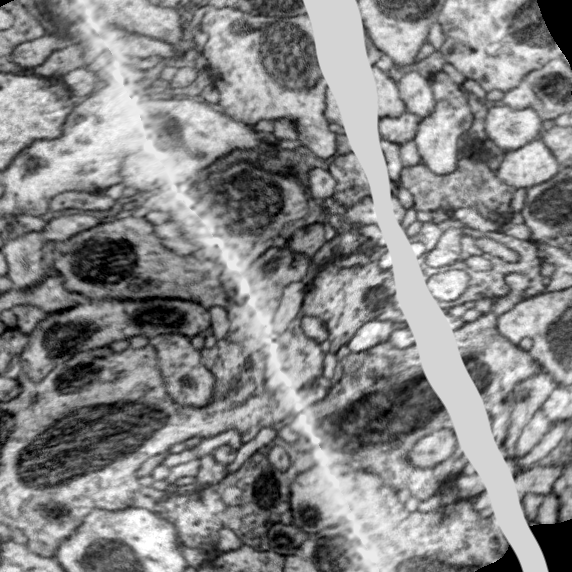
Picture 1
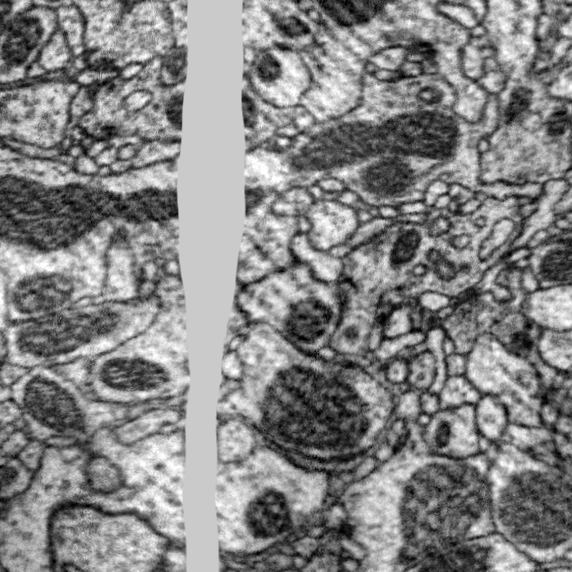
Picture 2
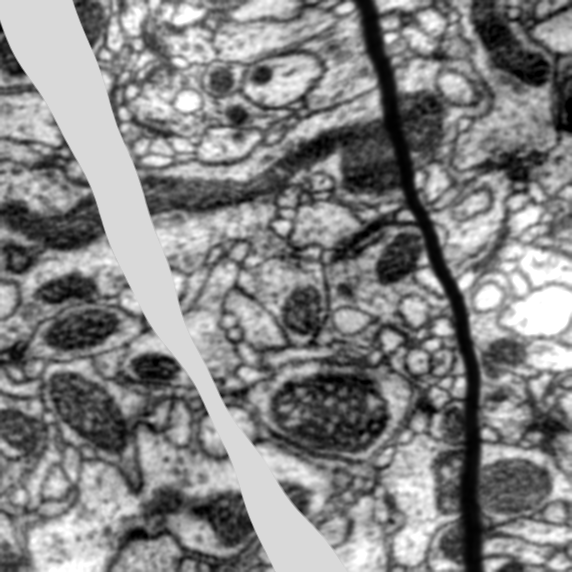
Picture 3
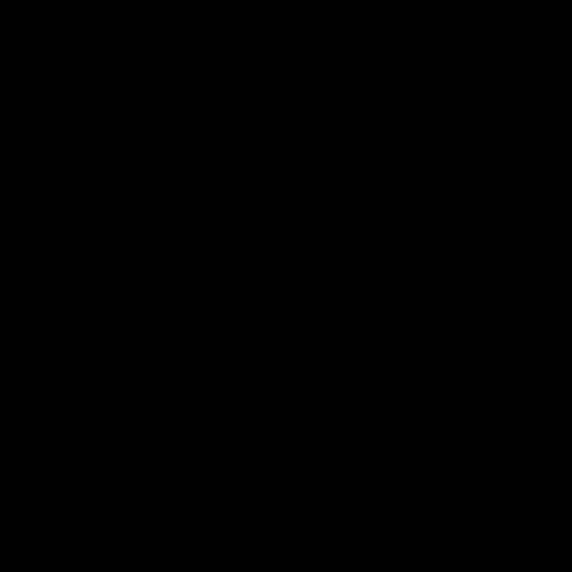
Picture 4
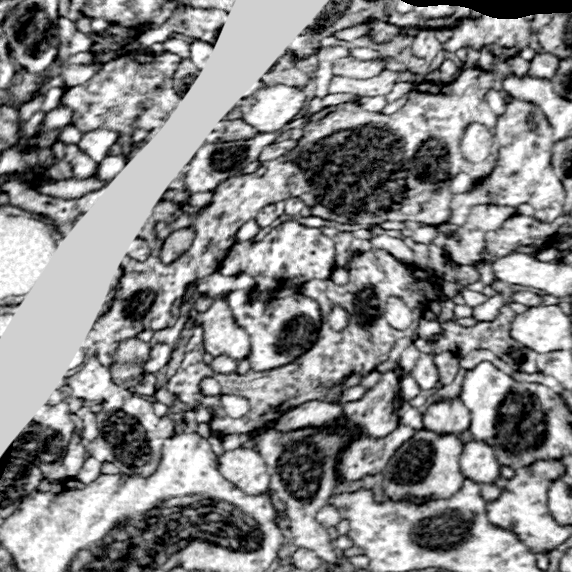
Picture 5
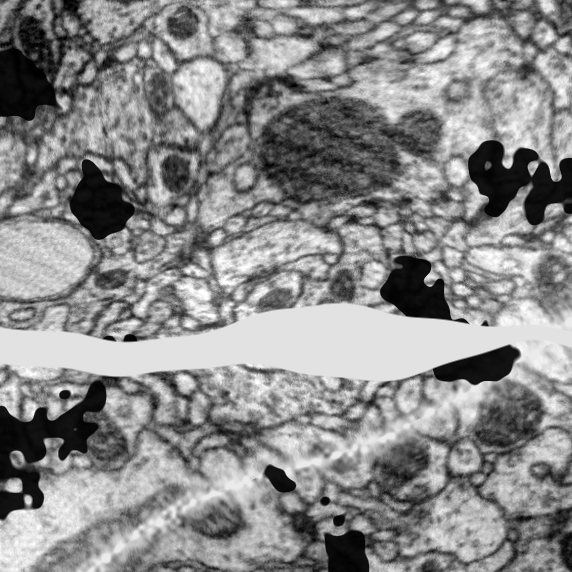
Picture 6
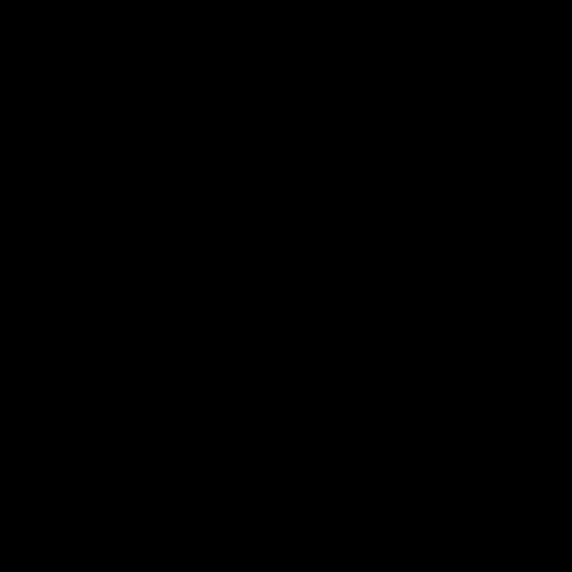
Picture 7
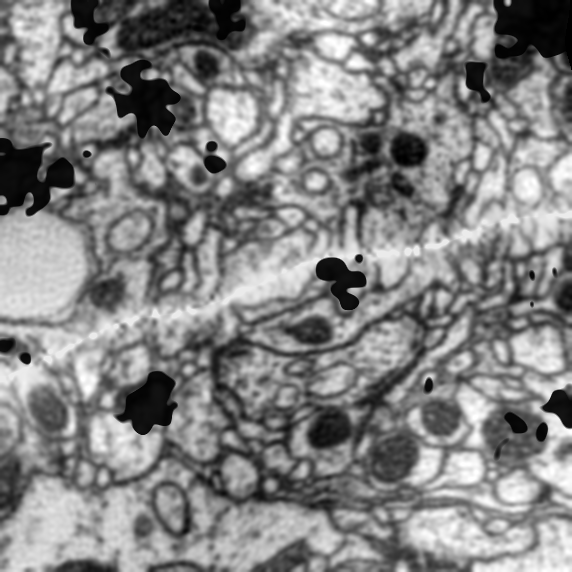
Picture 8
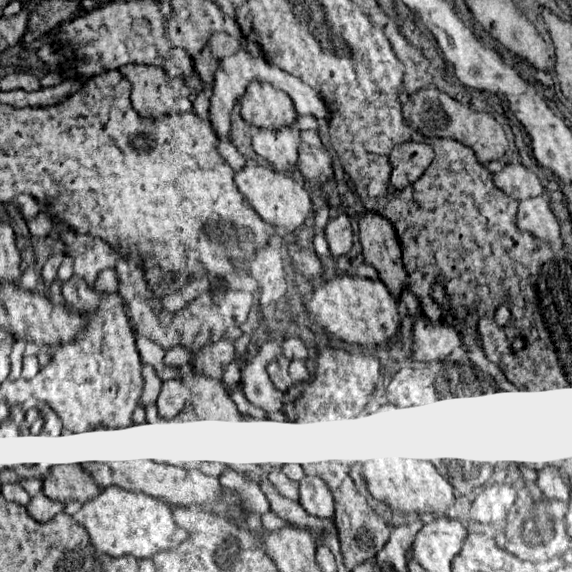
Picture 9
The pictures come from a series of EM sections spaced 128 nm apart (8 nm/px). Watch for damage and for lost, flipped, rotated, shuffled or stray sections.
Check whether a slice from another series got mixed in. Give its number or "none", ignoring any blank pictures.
9

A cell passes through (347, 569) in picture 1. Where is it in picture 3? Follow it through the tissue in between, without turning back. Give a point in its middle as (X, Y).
(240, 43)

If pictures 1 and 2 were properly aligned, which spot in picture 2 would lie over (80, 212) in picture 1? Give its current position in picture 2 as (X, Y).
(132, 420)

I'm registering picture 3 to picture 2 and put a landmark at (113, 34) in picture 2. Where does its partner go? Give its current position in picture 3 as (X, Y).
(159, 27)

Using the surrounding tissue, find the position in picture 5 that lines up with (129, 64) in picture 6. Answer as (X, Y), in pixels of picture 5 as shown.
(156, 65)

